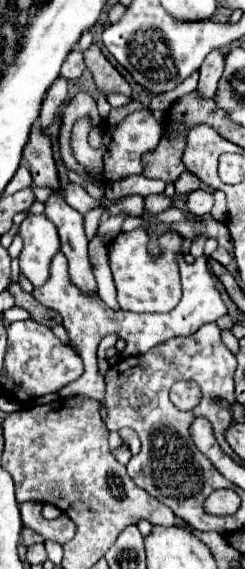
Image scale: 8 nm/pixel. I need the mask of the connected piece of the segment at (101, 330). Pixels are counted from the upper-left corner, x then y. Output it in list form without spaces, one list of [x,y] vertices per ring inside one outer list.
[[[58,253],[52,261],[52,275],[50,281],[46,281],[42,287],[34,289],[34,297],[36,301],[40,301],[42,305],[58,311],[62,315],[62,325],[68,331],[70,337],[70,347],[78,351],[78,355],[84,359],[84,375],[66,385],[60,391],[60,397],[72,397],[72,395],[86,395],[92,399],[102,401],[106,385],[102,381],[102,377],[96,371],[96,347],[102,341],[102,337],[114,333],[120,339],[126,341],[126,353],[124,355],[142,355],[148,349],[152,349],[154,345],[178,337],[178,335],[190,335],[196,329],[200,329],[204,323],[212,323],[218,317],[226,315],[228,309],[220,297],[220,291],[216,289],[216,281],[214,275],[210,273],[206,259],[196,259],[192,265],[188,265],[184,261],[184,255],[178,253],[176,261],[180,263],[180,275],[182,275],[182,283],[184,283],[184,295],[182,301],[170,311],[170,313],[130,313],[124,309],[110,309],[106,303],[102,303],[100,295],[86,295],[82,293],[76,285],[72,285],[70,275],[68,275],[68,263],[66,257],[62,253]]]

